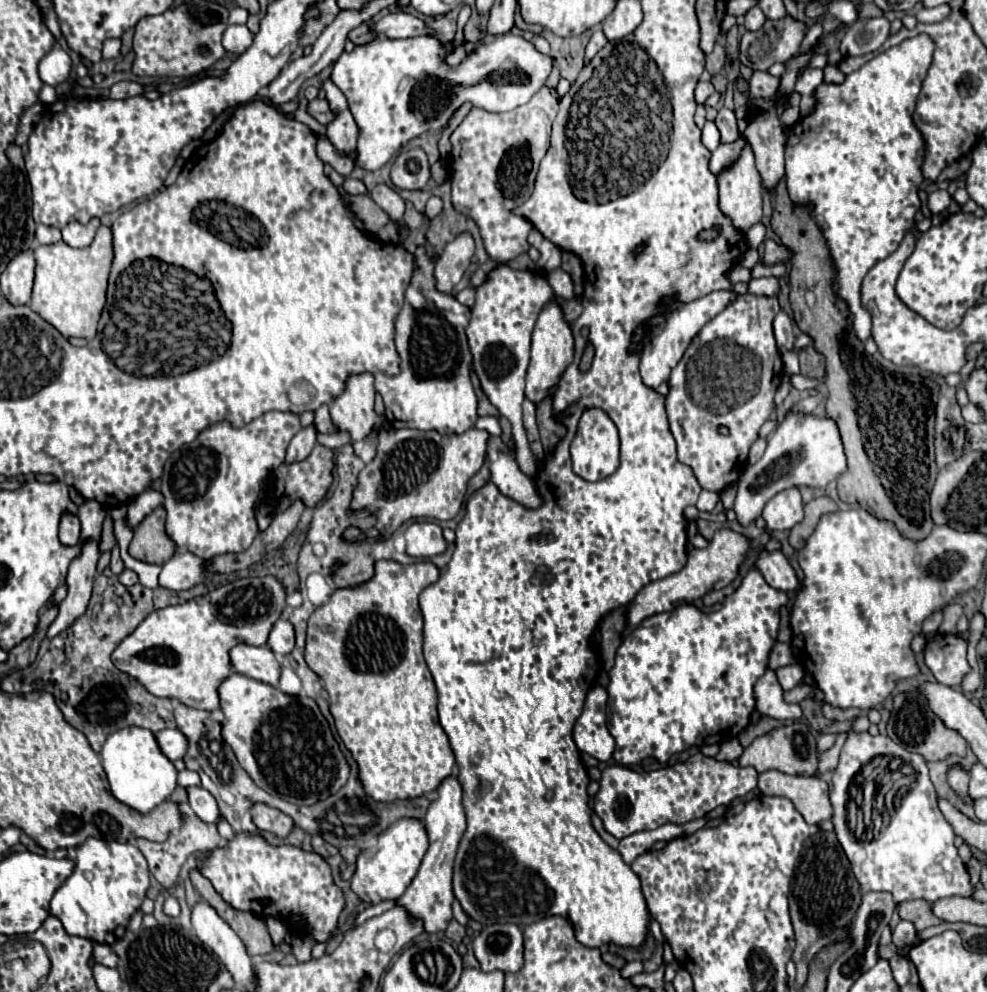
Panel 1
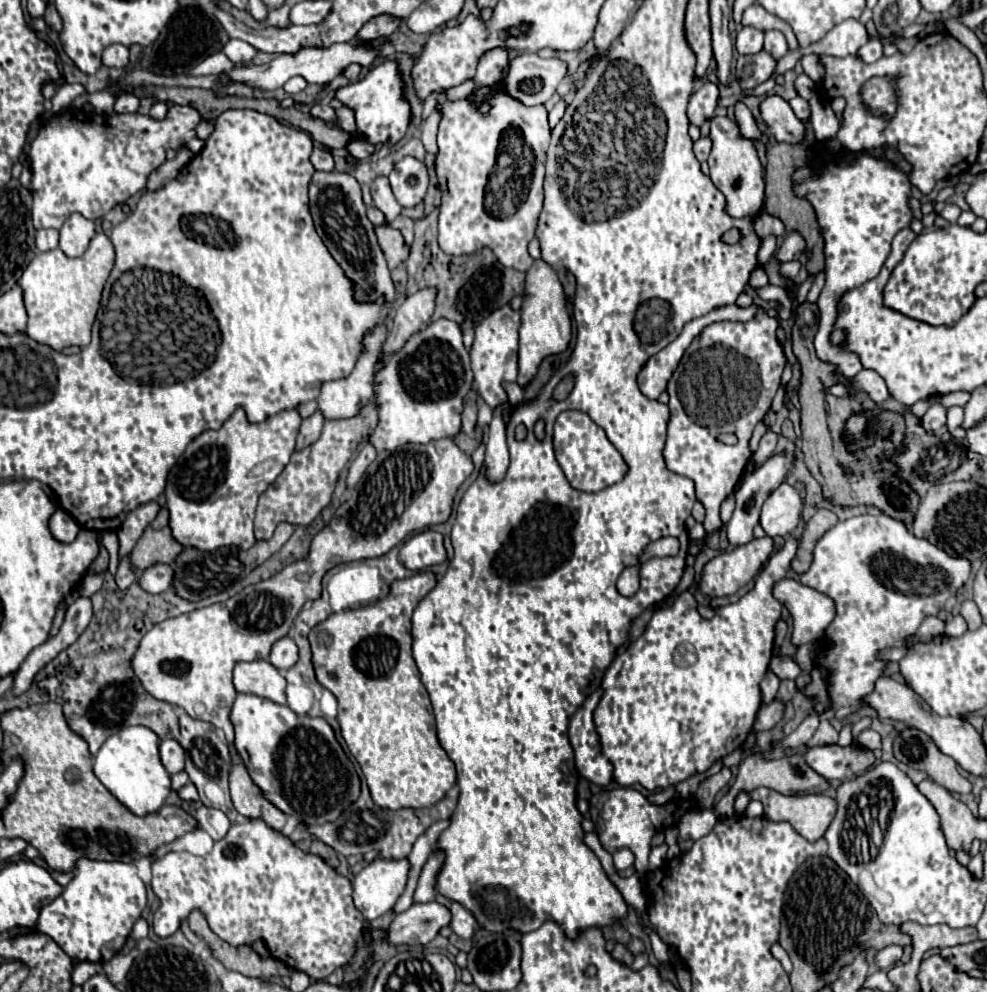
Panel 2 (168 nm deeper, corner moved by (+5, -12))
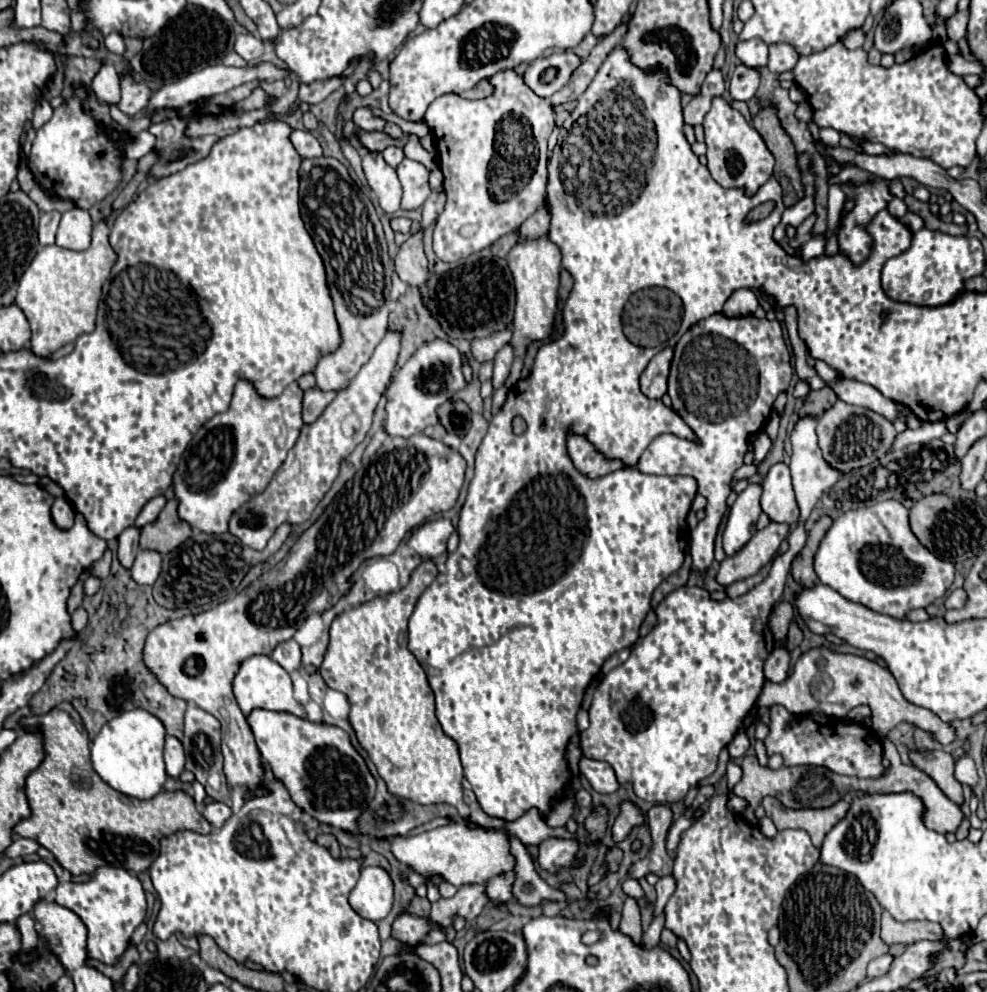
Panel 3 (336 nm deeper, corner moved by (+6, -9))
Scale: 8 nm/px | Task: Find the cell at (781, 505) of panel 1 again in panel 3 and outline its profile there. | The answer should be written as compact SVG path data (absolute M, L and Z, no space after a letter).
M774 464L762 480L764 492L760 498L762 510L772 522L794 526L798 520L798 504L792 488L790 470L786 464Z

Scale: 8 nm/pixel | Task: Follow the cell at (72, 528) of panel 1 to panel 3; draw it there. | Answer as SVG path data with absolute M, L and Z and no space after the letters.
M56 498L52 504L52 518L60 530L68 530L74 524L74 508L66 498Z

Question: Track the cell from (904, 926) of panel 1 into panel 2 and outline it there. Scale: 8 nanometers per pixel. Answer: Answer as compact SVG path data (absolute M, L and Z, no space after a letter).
M897 945L885 947L883 951L879 951L879 953L875 955L875 965L885 971L885 969L893 967L893 965L901 959L901 955L903 955L903 949L901 949L901 947L897 947Z

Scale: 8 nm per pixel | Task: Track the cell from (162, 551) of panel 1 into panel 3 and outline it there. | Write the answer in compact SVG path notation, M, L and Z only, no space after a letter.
M168 500L160 516L152 524L146 524L140 530L140 548L168 554L174 548L178 548L184 540L190 538L192 530L186 522L178 518L176 508L178 508L178 502Z

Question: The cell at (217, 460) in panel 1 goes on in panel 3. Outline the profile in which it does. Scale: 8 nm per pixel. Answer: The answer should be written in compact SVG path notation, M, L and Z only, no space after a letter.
M240 380L234 388L234 398L232 404L226 412L216 414L210 418L192 438L188 444L178 470L174 472L174 494L178 498L178 516L180 520L188 522L192 528L206 532L206 534L220 534L228 532L228 520L236 508L246 504L252 496L264 492L280 464L286 460L288 450L296 444L300 436L300 428L304 426L302 422L302 390L298 384L290 384L278 398L266 400L256 394L250 382Z

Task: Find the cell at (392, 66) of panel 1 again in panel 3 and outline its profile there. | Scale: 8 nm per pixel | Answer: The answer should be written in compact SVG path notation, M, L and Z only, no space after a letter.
M570 50L556 52L548 58L532 60L522 78L534 94L540 98L550 98L554 92L568 84L568 78L578 68L578 64L580 58Z

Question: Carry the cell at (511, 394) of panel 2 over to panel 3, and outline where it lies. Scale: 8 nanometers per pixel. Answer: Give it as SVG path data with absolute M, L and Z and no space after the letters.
M506 344L494 358L494 376L492 376L492 384L494 386L504 386L508 374L510 374L510 366L512 366L512 346Z

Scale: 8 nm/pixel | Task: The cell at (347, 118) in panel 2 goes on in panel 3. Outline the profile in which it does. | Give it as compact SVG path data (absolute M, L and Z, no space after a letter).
M358 108L358 110L354 112L352 120L354 120L354 124L356 124L358 128L362 128L362 130L382 130L384 124L386 124L386 120L374 116L368 108Z

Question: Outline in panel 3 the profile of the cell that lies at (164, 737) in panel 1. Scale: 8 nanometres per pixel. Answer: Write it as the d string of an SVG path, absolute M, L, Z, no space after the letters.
M166 736L166 746L164 746L164 762L166 762L166 772L168 776L180 776L184 770L184 750L178 738Z

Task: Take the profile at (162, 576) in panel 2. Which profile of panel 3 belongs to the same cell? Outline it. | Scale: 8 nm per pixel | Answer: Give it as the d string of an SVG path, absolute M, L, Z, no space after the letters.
M140 550L136 560L134 560L130 574L138 584L150 584L152 586L158 580L160 570L162 570L162 556L154 550Z

